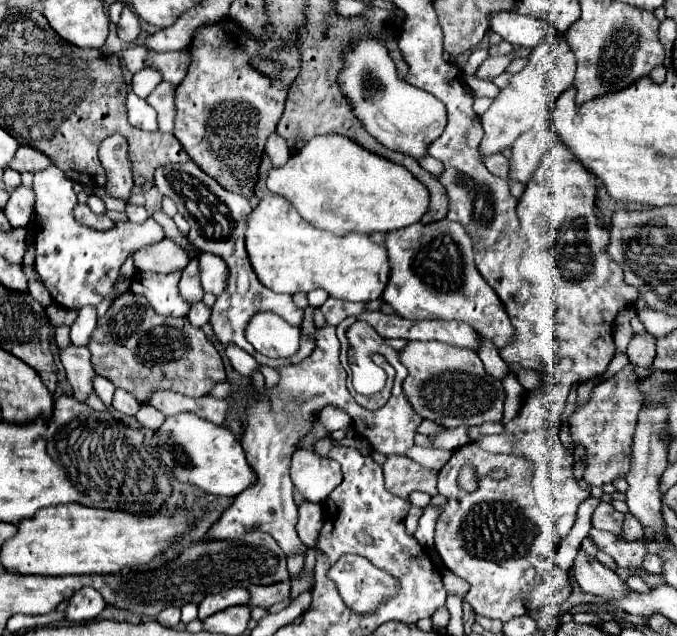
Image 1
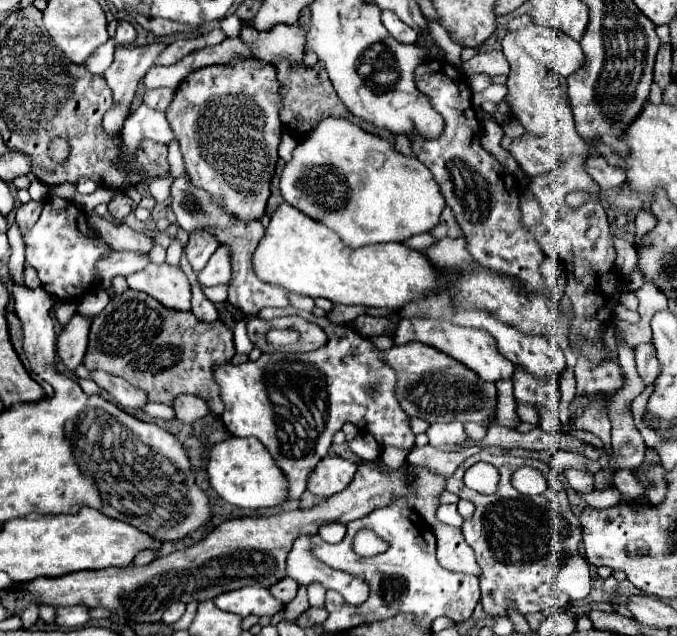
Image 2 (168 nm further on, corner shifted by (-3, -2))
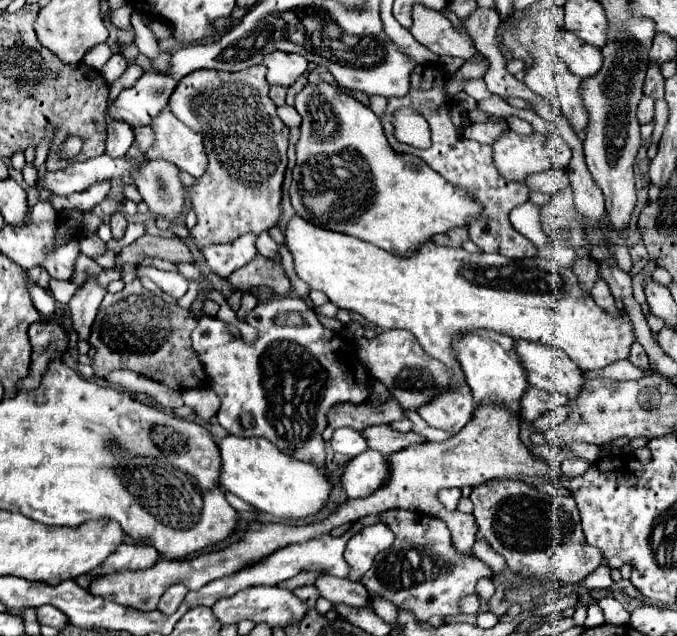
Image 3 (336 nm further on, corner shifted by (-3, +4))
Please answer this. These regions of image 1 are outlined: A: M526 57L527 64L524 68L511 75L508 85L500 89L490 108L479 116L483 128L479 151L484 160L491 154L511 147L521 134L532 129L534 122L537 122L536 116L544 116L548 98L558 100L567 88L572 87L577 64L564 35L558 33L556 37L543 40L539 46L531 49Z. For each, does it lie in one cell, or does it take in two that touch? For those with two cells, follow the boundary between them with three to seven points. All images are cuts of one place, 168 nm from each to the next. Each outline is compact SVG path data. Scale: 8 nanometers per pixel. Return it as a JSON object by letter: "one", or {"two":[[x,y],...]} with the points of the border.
{"A":"one"}

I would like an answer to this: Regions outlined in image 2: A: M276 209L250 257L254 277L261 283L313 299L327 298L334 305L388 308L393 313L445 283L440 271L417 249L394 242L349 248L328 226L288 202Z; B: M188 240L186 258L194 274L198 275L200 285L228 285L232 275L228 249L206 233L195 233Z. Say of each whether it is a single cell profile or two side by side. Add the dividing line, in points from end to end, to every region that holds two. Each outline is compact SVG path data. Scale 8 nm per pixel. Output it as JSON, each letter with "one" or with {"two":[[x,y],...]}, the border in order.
{"A":"one","B":{"two":[[219,244],[208,259],[198,274]]}}

